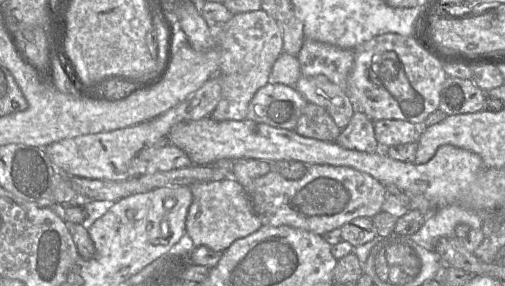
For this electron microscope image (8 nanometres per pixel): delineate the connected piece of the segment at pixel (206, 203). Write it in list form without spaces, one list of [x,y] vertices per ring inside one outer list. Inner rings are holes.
[[[232,176],[190,187],[193,200],[186,218],[186,233],[195,247],[207,246],[214,251],[223,252],[235,240],[247,237],[262,226],[246,189]]]

